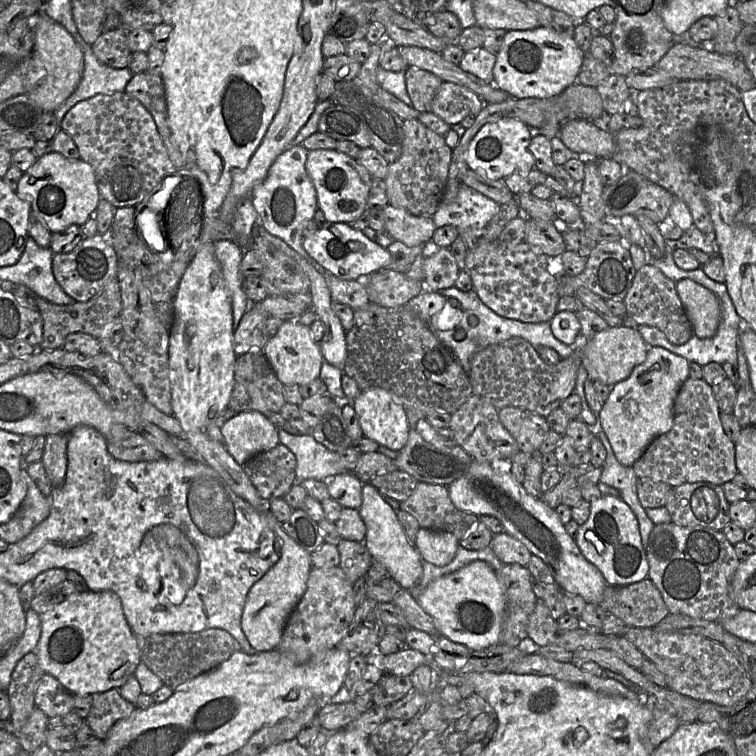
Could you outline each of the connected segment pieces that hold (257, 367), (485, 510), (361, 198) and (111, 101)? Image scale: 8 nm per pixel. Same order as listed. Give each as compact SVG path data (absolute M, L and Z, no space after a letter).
M252 350L237 356L234 369L234 386L225 412L215 421L220 428L226 421L241 412L257 411L269 418L279 413L286 403L283 396L284 384L278 379L263 350Z
M473 460L468 471L448 486L448 491L458 510L497 518L505 533L524 544L532 555L543 560L554 582L567 595L579 595L587 604L601 603L607 586L601 572L583 556L575 540L566 532L555 509L539 497L528 494L511 473L499 472L489 462Z
M315 149L308 151L306 171L316 191L317 207L328 223L349 224L366 210L372 177L357 160L336 150Z
M125 92L97 94L78 102L65 114L60 129L74 140L80 159L94 169L101 198L115 208L141 203L167 175L177 169L169 157L152 115L138 100Z

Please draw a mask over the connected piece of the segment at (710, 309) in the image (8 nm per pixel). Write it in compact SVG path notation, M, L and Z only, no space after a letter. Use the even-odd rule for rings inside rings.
M691 280L676 282L676 290L692 325L693 334L702 339L713 337L721 320L718 297Z

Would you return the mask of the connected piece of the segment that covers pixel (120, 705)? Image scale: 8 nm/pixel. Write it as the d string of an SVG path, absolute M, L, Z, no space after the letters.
M113 688L93 694L93 703L85 723L97 738L104 740L116 722L129 717L136 709L135 704L121 696L119 689Z

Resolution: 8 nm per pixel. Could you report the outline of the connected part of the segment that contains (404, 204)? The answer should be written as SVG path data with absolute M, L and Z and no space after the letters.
M418 119L404 120L404 139L399 159L389 165L385 180L389 204L403 208L409 213L432 218L441 204L441 197L446 186L453 150L446 144L445 138L422 124Z

